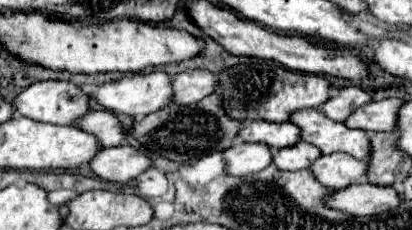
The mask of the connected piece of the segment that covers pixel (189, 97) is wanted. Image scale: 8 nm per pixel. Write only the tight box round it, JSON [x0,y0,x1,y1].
[171,70,217,106]

